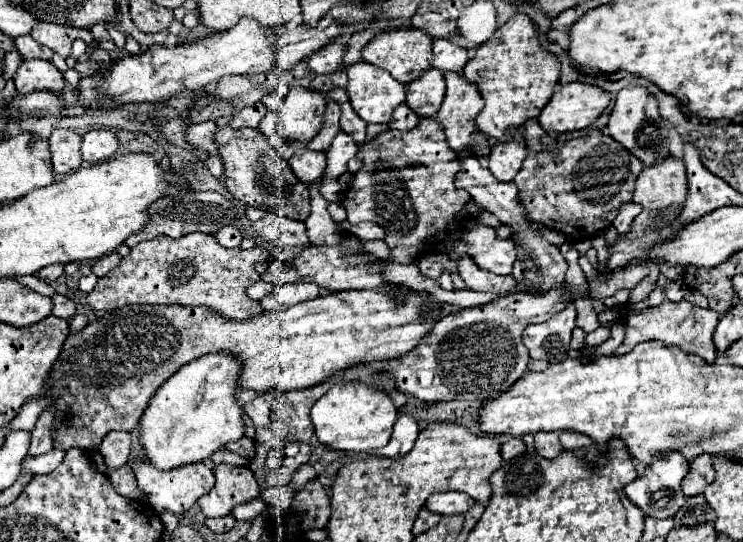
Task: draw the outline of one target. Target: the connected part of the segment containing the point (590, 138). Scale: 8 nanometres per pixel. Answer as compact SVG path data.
M590 130L584 136L562 142L558 150L552 150L548 154L528 152L520 172L512 182L518 188L518 198L522 208L526 210L528 220L558 230L566 234L566 238L570 240L580 240L580 238L590 238L592 234L596 234L596 230L608 228L612 224L620 204L632 200L634 180L638 178L638 172L642 168L644 164L634 154L630 154L620 142L612 140L612 136L606 136L600 130Z

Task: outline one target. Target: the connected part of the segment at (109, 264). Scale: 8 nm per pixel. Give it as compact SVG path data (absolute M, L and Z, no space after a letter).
M112 252L112 254L108 254L108 256L102 256L102 258L92 266L92 272L94 272L98 278L102 278L102 276L106 276L112 268L116 268L118 262L120 262L120 256L118 256L116 252Z

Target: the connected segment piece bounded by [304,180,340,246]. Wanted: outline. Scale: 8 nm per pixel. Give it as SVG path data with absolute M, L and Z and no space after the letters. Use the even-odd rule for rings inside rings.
M322 180L312 182L308 186L312 212L310 212L308 220L304 222L306 232L310 238L310 244L314 244L314 246L336 246L340 242L338 224L328 214L328 200L320 194L320 184L322 184Z

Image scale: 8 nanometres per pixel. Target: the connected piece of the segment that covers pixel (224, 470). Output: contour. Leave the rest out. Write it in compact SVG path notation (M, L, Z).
M220 464L214 468L214 476L214 488L198 500L198 506L206 518L226 516L236 504L260 496L260 486L248 466Z

